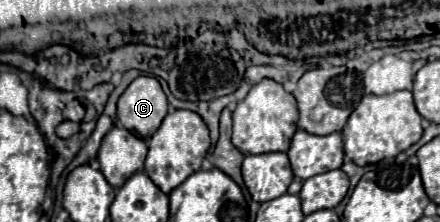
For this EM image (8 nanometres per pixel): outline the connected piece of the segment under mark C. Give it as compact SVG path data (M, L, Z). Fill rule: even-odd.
M138 76L118 100L118 120L130 132L148 138L168 114L166 94L154 76Z

